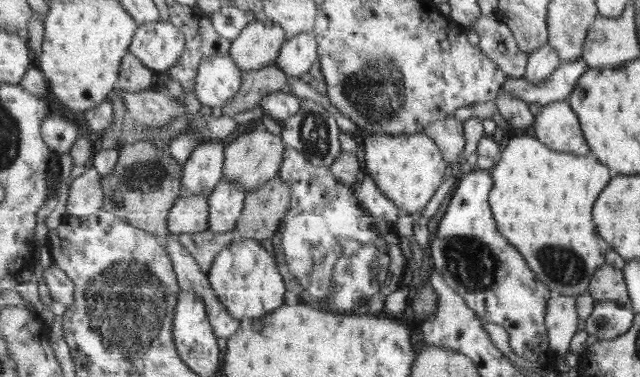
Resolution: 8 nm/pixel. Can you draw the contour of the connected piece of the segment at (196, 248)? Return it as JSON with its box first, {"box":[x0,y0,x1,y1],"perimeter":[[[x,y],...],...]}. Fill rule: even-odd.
{"box":[179,230,237,275],"perimeter":[[[208,230],[197,234],[182,234],[179,236],[179,242],[208,275],[218,254],[237,237],[237,233],[232,231],[226,235],[216,235]]]}

